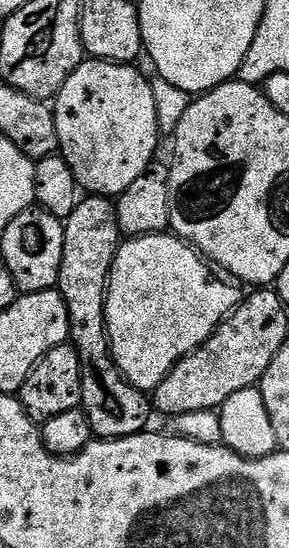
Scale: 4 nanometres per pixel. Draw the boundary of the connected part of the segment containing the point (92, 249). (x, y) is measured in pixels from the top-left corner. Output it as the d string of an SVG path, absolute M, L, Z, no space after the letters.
M88 195L74 207L74 215L64 221L64 251L60 268L59 290L64 297L70 315L70 344L78 351L82 363L82 399L80 404L84 414L90 419L90 427L97 438L113 441L119 437L129 437L145 432L149 428L148 420L154 417L149 394L136 389L120 374L120 368L112 357L112 345L108 341L106 323L106 299L108 298L108 276L112 274L112 264L116 252L122 244L122 234L115 204L109 198Z

